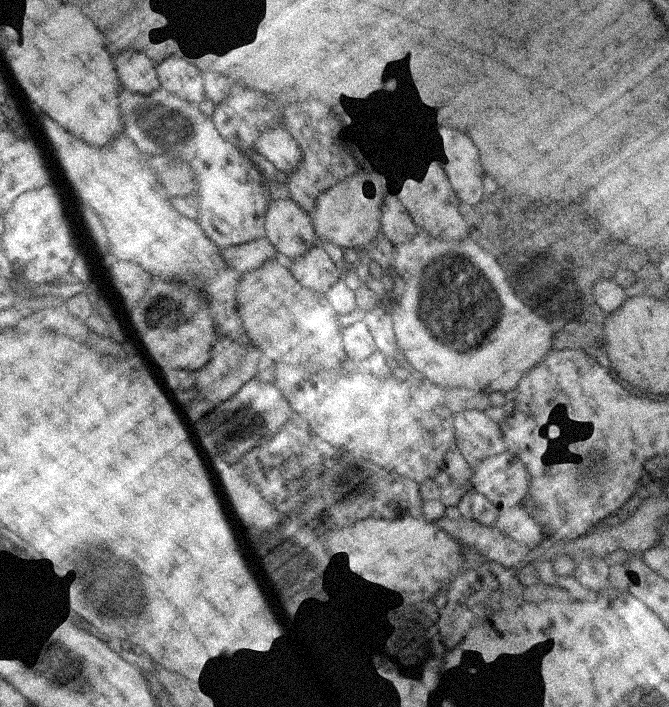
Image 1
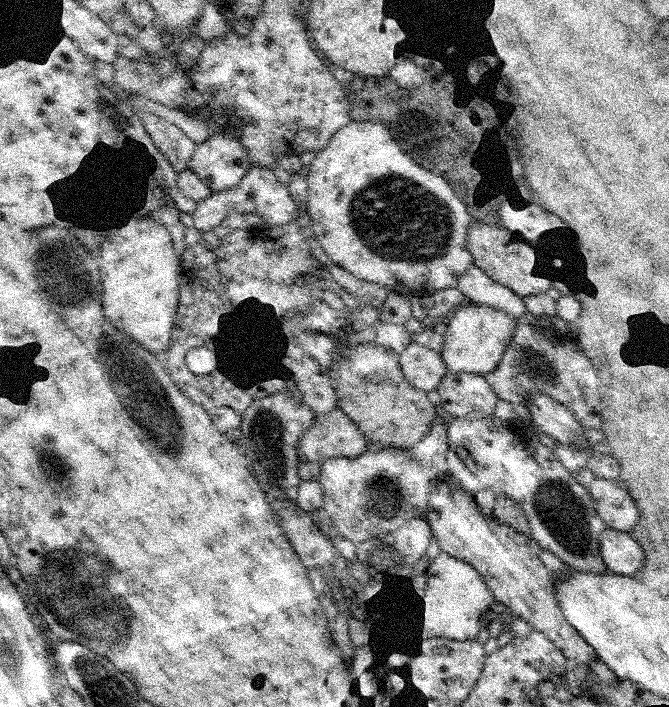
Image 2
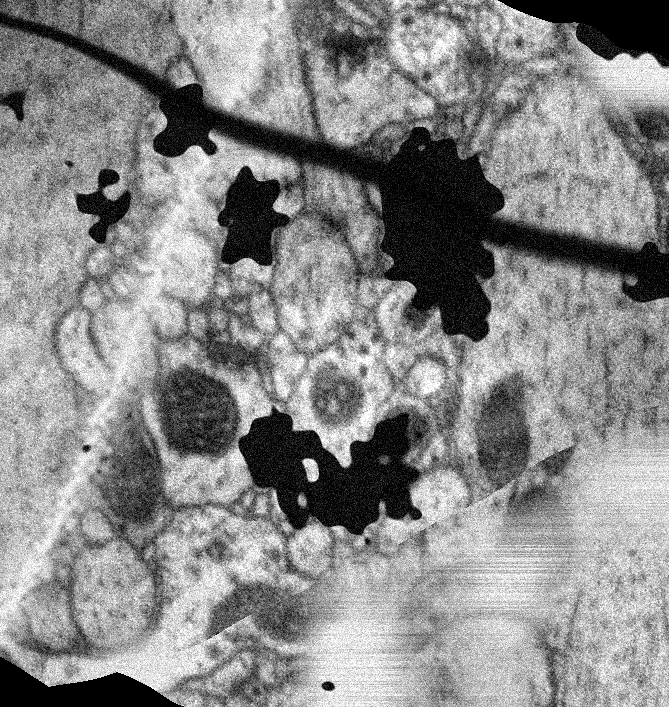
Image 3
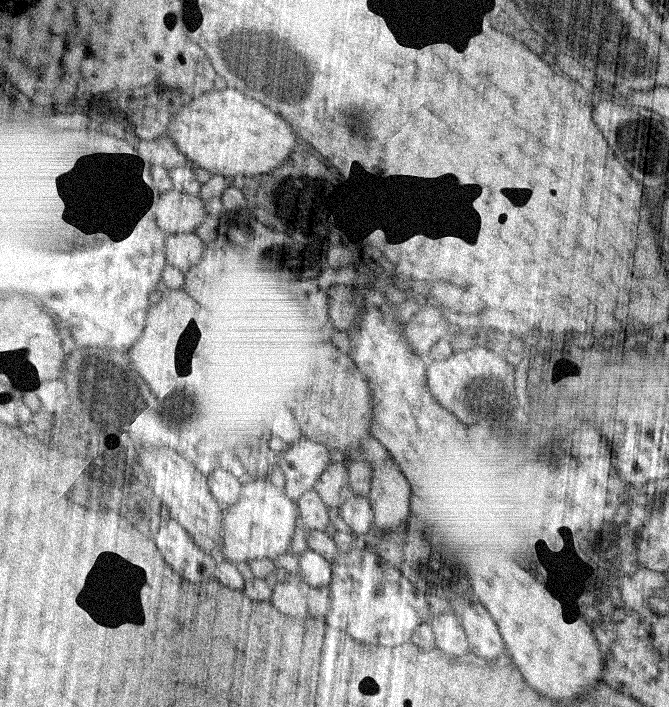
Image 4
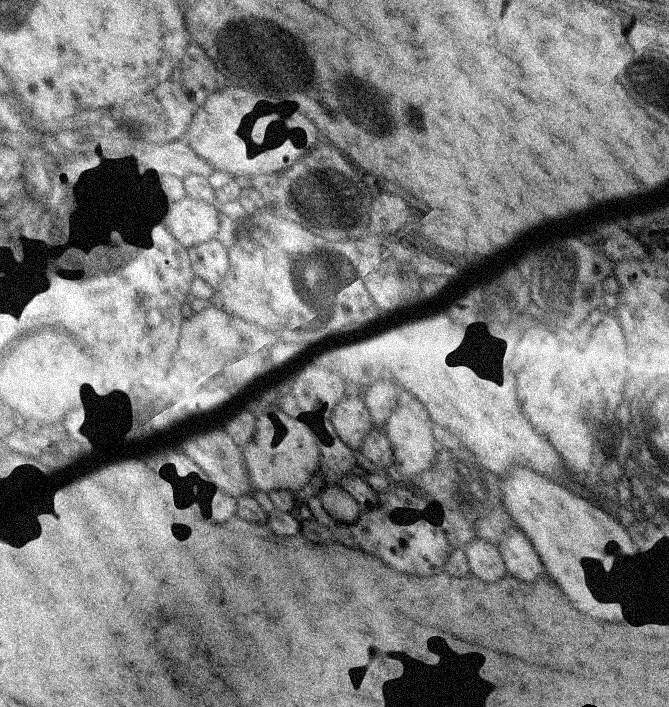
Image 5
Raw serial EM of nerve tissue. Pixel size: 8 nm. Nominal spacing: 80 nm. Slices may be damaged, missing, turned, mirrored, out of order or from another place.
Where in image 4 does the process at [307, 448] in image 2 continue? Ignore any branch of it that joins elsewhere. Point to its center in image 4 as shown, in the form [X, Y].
[428, 326]

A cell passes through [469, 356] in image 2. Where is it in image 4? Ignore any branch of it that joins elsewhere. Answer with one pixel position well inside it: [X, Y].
[260, 525]

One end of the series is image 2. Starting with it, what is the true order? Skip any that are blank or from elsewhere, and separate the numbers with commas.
2, 1, 3, 5, 4

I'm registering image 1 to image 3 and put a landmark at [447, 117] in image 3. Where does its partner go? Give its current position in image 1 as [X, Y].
[76, 293]

